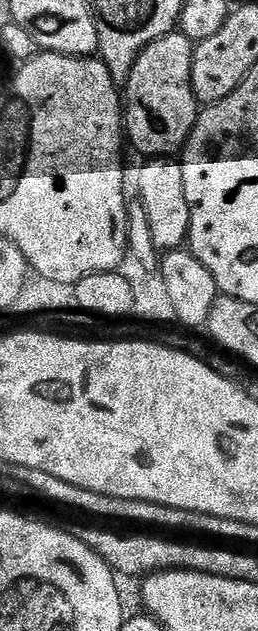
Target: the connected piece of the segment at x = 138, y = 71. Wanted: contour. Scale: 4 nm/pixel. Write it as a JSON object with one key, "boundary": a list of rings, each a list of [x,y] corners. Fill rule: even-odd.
{"boundary":[[[172,32],[153,40],[141,52],[137,64],[133,64],[133,72],[129,76],[125,87],[125,134],[131,142],[147,154],[148,159],[165,158],[180,153],[186,146],[187,138],[195,129],[195,122],[199,119],[201,107],[195,101],[193,88],[191,87],[191,65],[193,64],[193,52],[195,47],[191,41],[178,32]]]}

